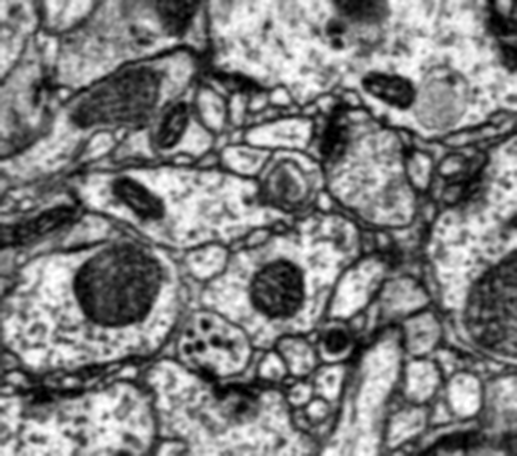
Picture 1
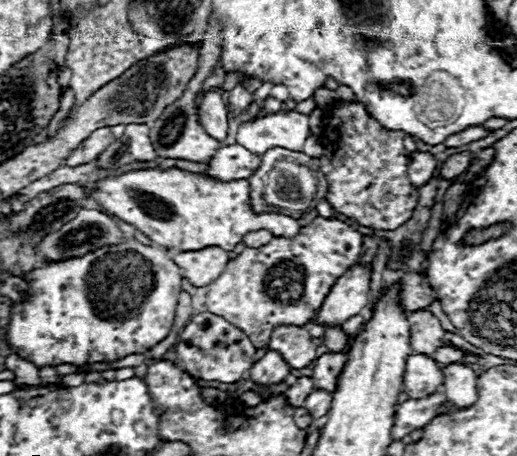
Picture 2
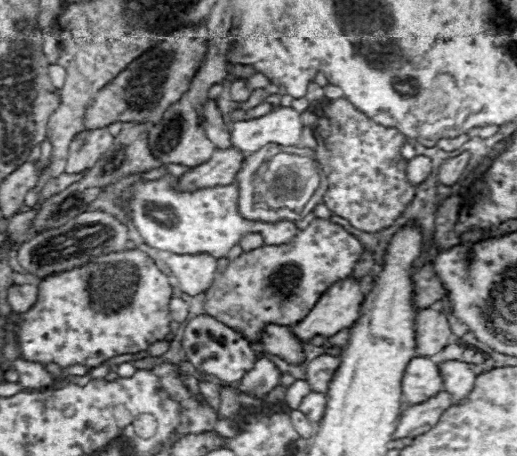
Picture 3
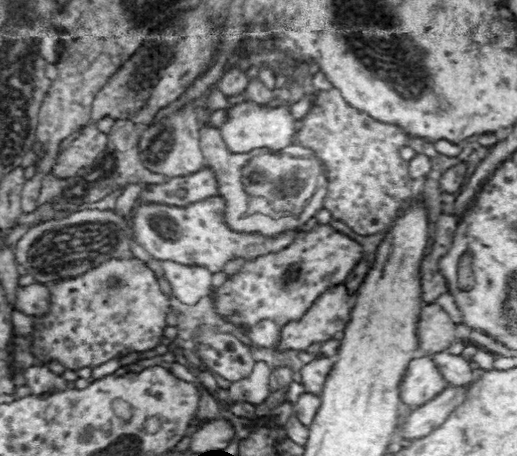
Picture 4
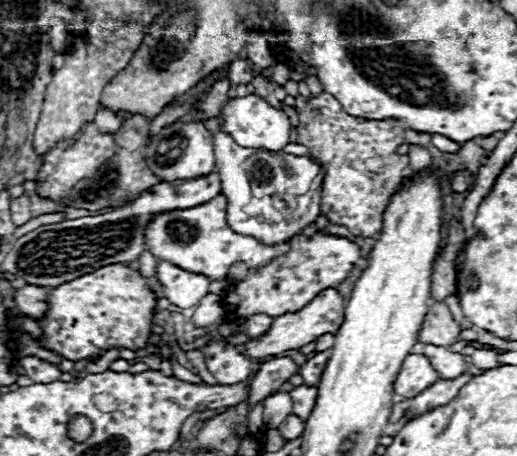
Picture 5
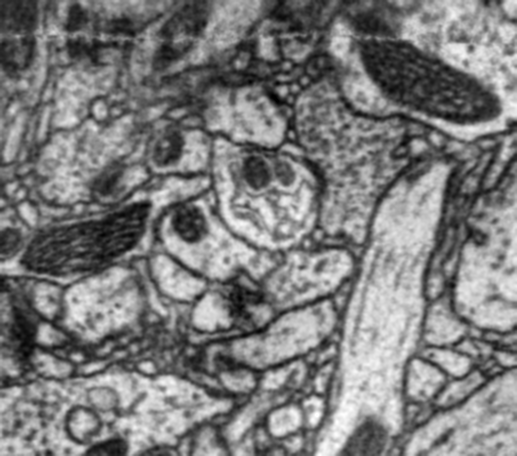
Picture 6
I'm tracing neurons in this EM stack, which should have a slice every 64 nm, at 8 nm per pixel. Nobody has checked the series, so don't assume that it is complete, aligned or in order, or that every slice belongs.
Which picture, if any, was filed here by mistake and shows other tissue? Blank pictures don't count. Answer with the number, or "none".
none

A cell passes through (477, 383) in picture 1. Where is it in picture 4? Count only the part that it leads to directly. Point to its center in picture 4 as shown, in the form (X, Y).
(458, 372)

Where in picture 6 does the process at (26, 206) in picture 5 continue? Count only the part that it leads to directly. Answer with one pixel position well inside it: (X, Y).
(28, 210)

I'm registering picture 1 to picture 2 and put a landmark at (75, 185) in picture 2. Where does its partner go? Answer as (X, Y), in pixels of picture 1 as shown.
(79, 188)

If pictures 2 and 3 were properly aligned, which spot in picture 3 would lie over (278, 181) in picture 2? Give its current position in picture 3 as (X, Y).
(276, 178)

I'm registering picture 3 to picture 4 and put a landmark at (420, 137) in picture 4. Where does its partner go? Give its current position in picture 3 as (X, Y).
(418, 135)

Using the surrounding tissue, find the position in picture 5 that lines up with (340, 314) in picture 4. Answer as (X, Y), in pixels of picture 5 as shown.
(339, 309)

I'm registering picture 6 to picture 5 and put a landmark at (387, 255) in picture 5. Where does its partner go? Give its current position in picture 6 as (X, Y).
(381, 257)

